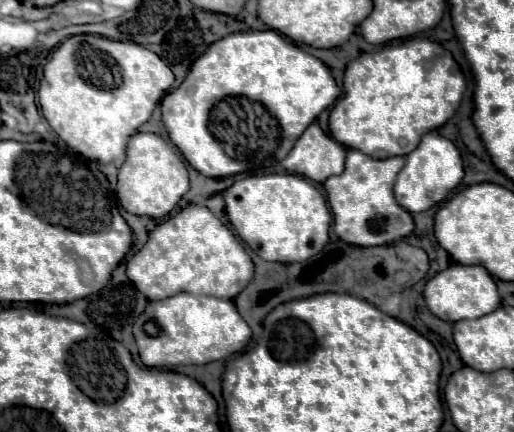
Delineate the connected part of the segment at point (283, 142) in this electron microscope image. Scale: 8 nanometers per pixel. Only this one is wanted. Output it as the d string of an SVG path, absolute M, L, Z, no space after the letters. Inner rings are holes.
M235 32L213 42L207 52L193 62L183 84L161 100L161 114L171 142L201 174L211 178L223 178L251 170L253 174L271 174L283 172L283 168L275 166L279 166L289 154L305 128L325 108L335 104L339 92L341 90L335 84L329 68L279 32Z

